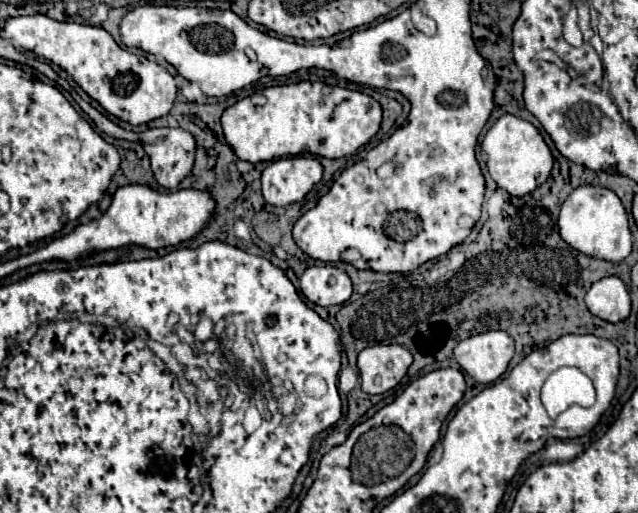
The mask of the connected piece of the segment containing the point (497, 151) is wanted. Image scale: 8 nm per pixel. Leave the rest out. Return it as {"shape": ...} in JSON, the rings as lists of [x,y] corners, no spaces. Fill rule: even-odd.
{"shape":[[[502,115],[488,129],[488,133],[482,141],[482,149],[488,153],[490,177],[498,183],[498,187],[506,189],[514,197],[528,195],[536,187],[546,183],[546,179],[552,171],[552,165],[554,165],[552,153],[550,153],[548,145],[544,143],[540,131],[532,123],[518,119],[514,115]]]}

